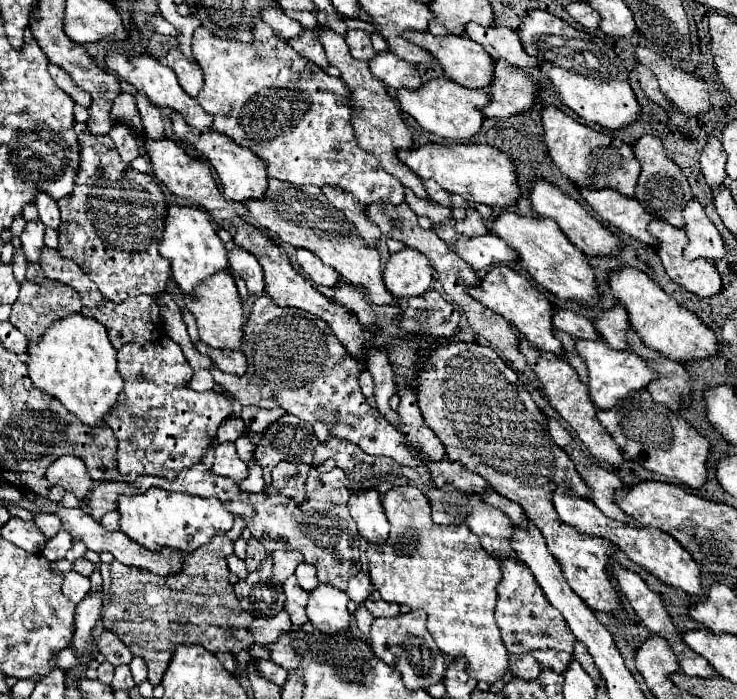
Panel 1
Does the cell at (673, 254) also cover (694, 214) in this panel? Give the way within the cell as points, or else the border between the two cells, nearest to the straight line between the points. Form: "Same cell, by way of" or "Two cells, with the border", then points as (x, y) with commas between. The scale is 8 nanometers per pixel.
Two cells, with the border (684, 229), (688, 238), (688, 244), (685, 246), (685, 249), (683, 250), (683, 256), (685, 256), (687, 260), (705, 259), (715, 264)

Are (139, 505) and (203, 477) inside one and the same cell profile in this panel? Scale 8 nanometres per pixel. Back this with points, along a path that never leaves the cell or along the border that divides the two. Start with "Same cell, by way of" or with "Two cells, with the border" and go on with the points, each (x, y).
Two cells, with the border (149, 488), (161, 487), (168, 491), (186, 492), (202, 497), (216, 496), (229, 512), (236, 515)

